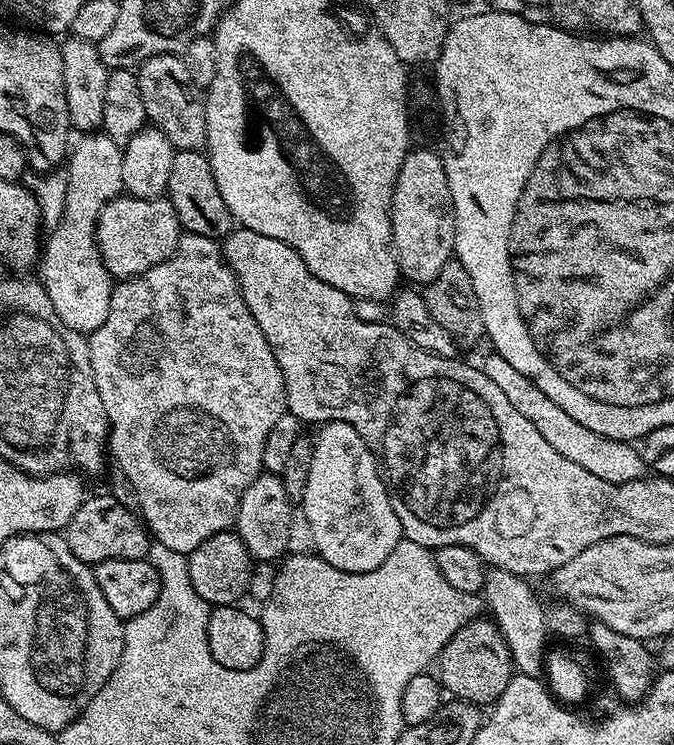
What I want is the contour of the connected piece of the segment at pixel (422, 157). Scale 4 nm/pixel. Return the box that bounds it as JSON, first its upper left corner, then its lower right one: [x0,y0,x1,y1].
[392,148,456,286]

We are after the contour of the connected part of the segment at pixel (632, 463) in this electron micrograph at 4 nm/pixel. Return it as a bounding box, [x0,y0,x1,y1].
[482,354,646,484]

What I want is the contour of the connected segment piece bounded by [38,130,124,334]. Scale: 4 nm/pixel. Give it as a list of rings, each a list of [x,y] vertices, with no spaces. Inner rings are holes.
[[[103,130],[90,132],[79,137],[80,141],[73,143],[70,155],[66,160],[68,168],[68,189],[64,192],[64,209],[60,212],[60,221],[52,233],[47,233],[42,244],[42,255],[38,261],[38,276],[44,285],[46,294],[54,306],[54,314],[70,326],[70,330],[90,334],[106,322],[106,314],[110,314],[110,298],[114,287],[114,278],[106,270],[100,248],[96,244],[96,224],[100,220],[102,210],[111,200],[124,192],[122,182],[121,145],[116,144]]]

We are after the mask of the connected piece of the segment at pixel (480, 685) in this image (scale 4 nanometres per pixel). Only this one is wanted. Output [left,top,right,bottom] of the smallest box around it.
[438,618,514,706]

